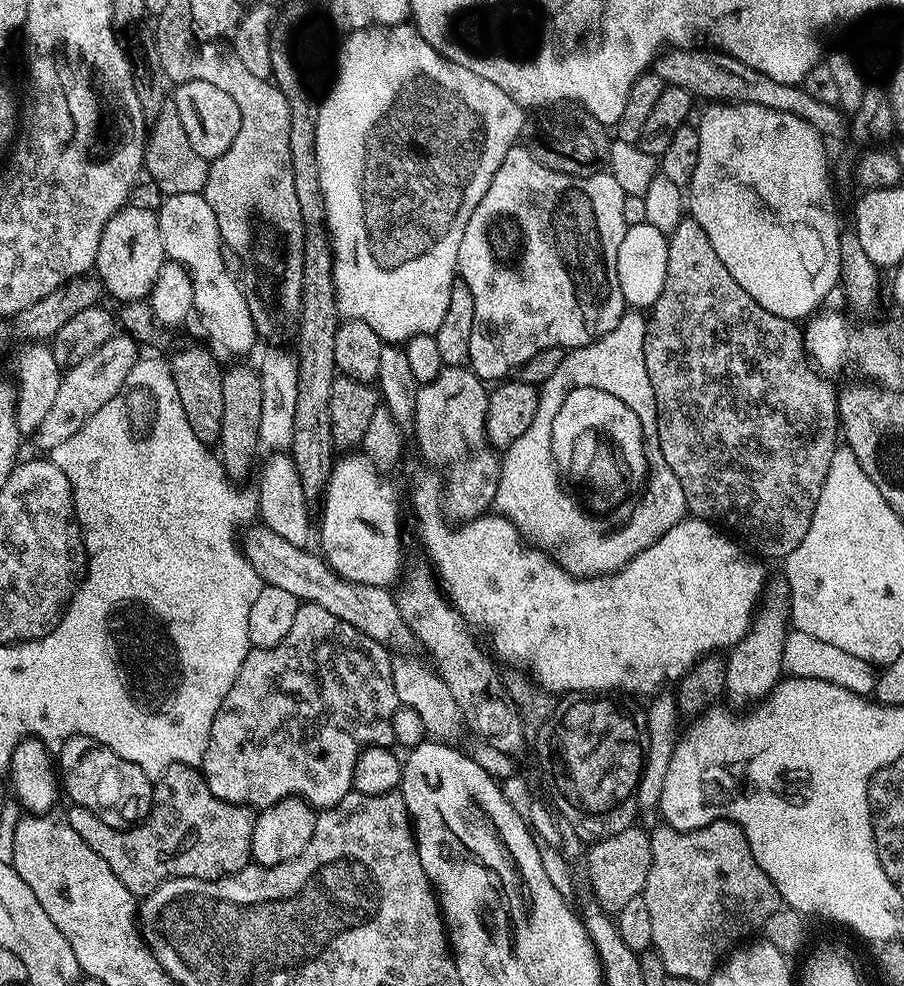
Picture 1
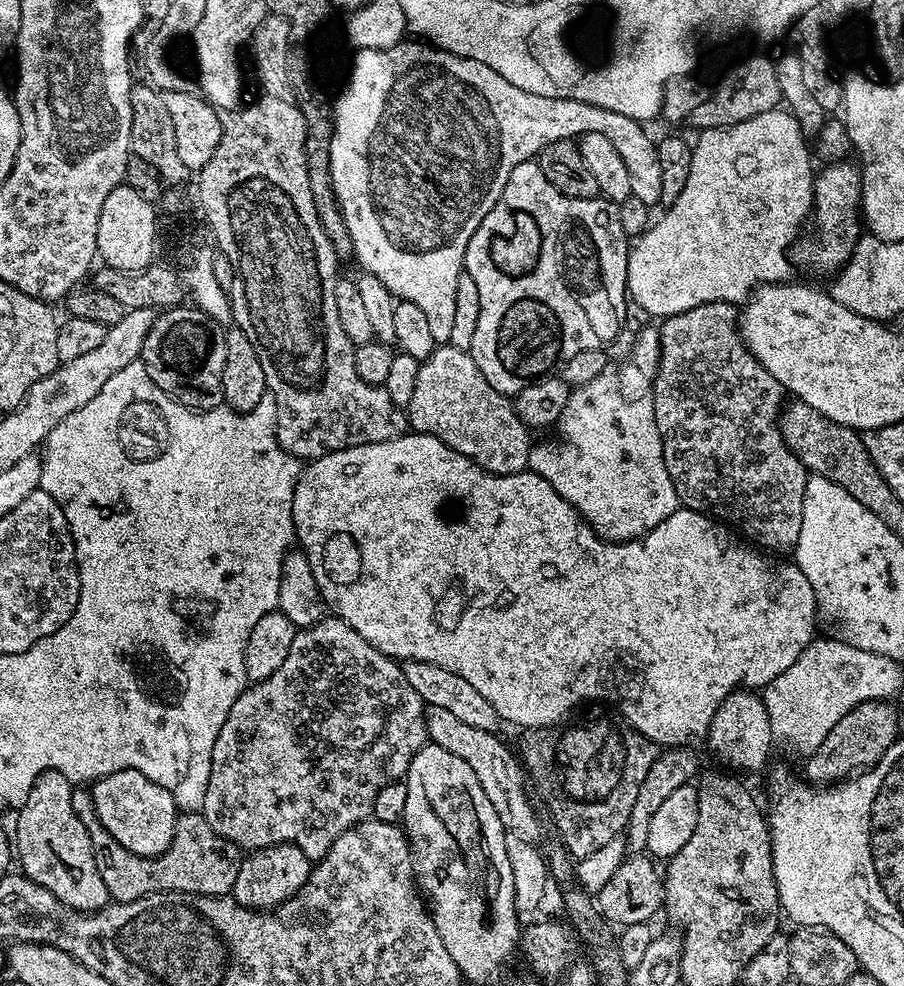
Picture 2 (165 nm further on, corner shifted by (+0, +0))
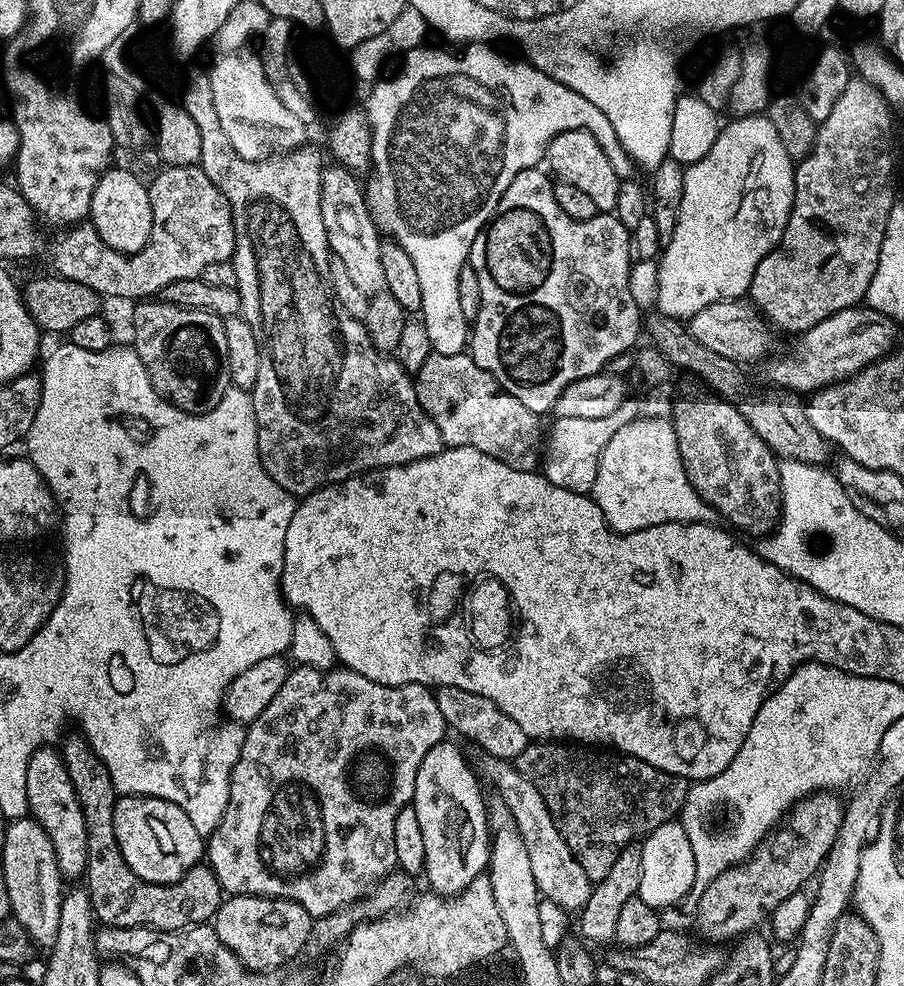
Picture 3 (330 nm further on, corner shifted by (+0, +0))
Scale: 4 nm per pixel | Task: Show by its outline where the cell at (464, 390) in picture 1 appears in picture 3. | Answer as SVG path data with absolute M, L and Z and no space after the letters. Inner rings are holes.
M433 352L430 358L426 358L422 370L414 373L414 383L416 385L416 397L422 406L422 410L426 410L426 414L434 422L434 426L438 426L438 430L442 434L445 445L457 448L458 446L474 446L474 450L482 450L482 454L486 454L490 458L498 458L498 462L506 462L506 466L514 466L514 470L519 472L535 472L542 460L542 428L540 432L541 417L537 413L526 410L526 406L522 406L522 402L518 402L518 398L514 398L514 394L510 394L492 375L486 370L482 370L482 366L478 366L472 361L471 355L468 354L438 354Z

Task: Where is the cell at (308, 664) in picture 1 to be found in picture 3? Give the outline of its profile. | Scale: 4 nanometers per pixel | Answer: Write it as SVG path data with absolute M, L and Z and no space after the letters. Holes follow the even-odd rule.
M343 666L324 671L318 668L293 667L286 682L282 682L282 690L274 694L270 706L266 706L266 710L262 710L262 714L258 714L258 718L247 725L242 754L234 766L228 787L230 798L226 814L206 842L206 863L214 870L221 889L228 896L263 896L277 900L293 900L314 918L329 916L339 908L347 908L363 901L385 876L397 871L394 822L401 810L412 803L414 782L418 778L418 766L422 766L422 758L426 758L430 746L438 746L445 736L446 725L442 710L438 710L433 689L425 688L422 684L407 684L401 688L386 686Z

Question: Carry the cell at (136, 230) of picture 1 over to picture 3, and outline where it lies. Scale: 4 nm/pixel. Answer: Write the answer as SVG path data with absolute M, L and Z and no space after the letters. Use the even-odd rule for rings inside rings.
M109 167L100 174L92 195L90 223L98 230L102 242L119 252L137 252L146 246L152 229L152 207L148 184L124 168Z

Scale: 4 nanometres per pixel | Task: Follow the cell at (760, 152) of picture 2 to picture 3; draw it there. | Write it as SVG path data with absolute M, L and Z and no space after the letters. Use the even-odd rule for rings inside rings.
M744 114L733 124L725 123L710 152L685 167L682 204L674 234L665 243L662 258L658 260L655 309L664 316L687 320L716 301L741 299L752 284L754 270L776 248L785 232L795 189L795 163L767 115Z

